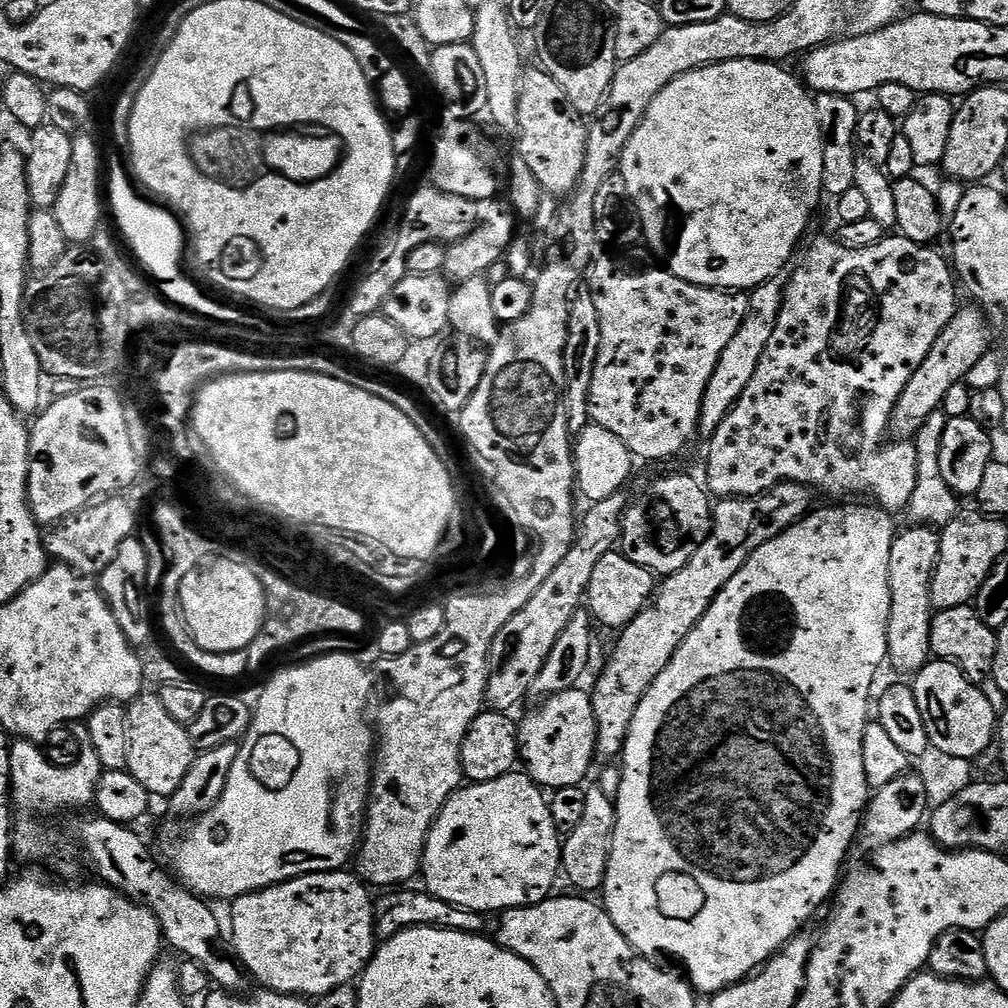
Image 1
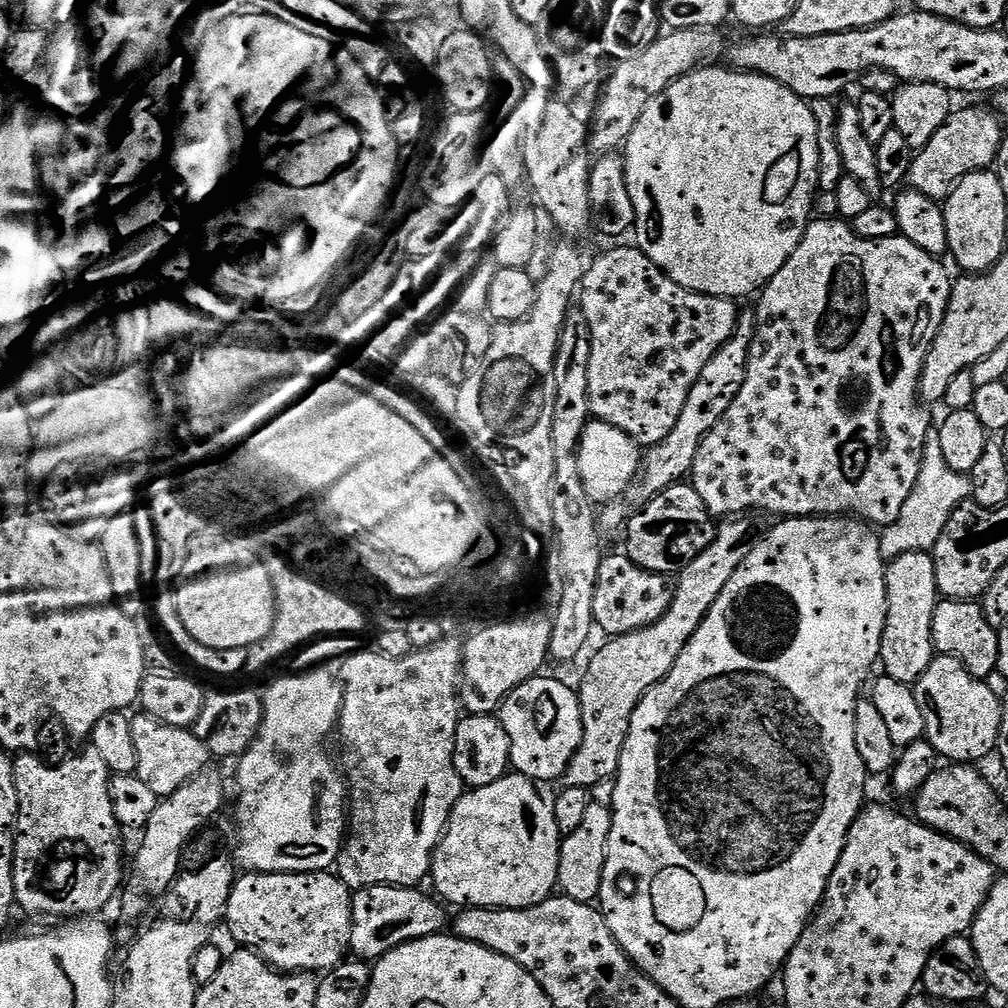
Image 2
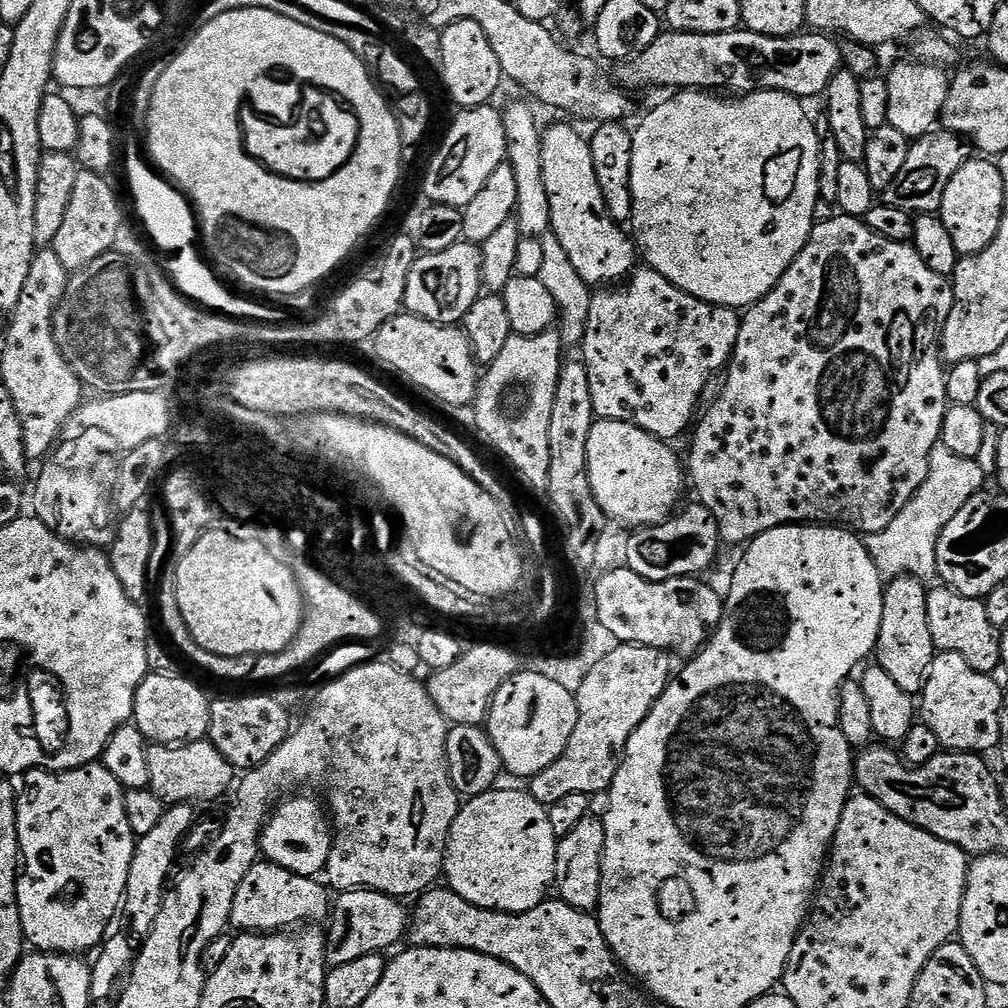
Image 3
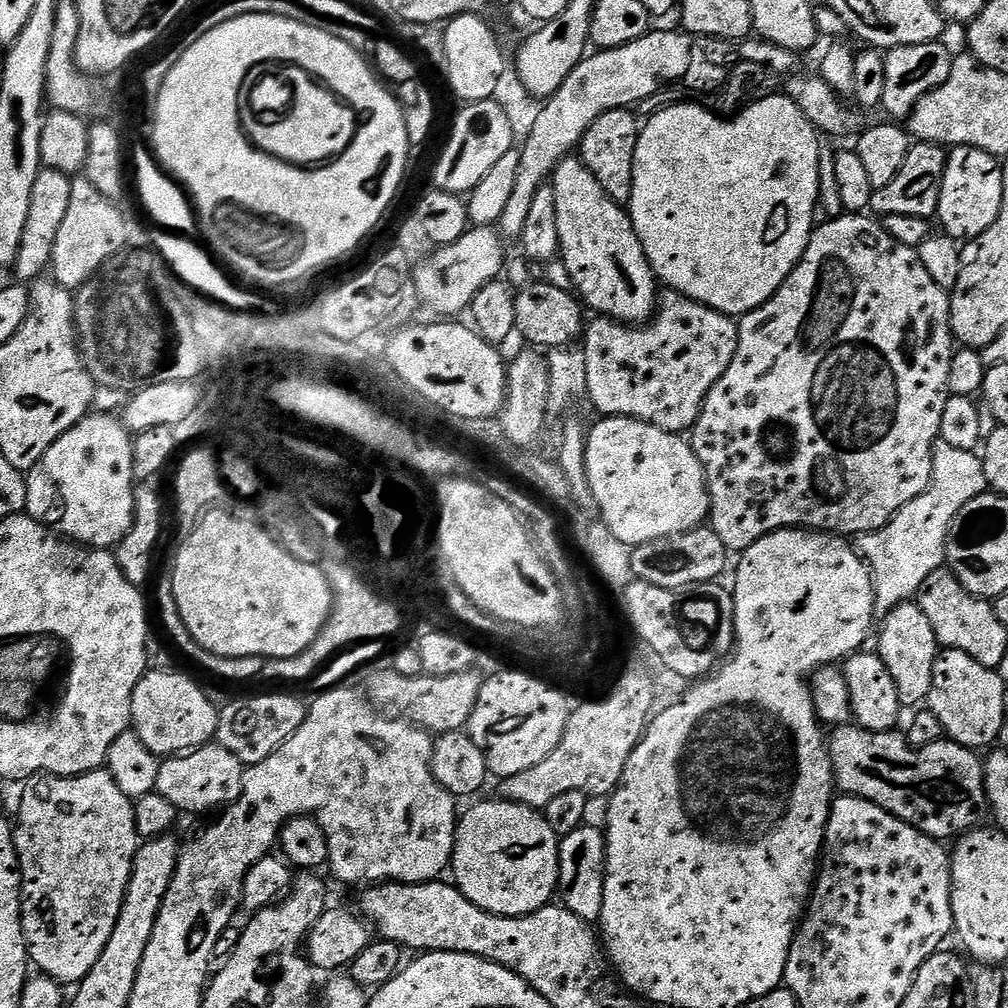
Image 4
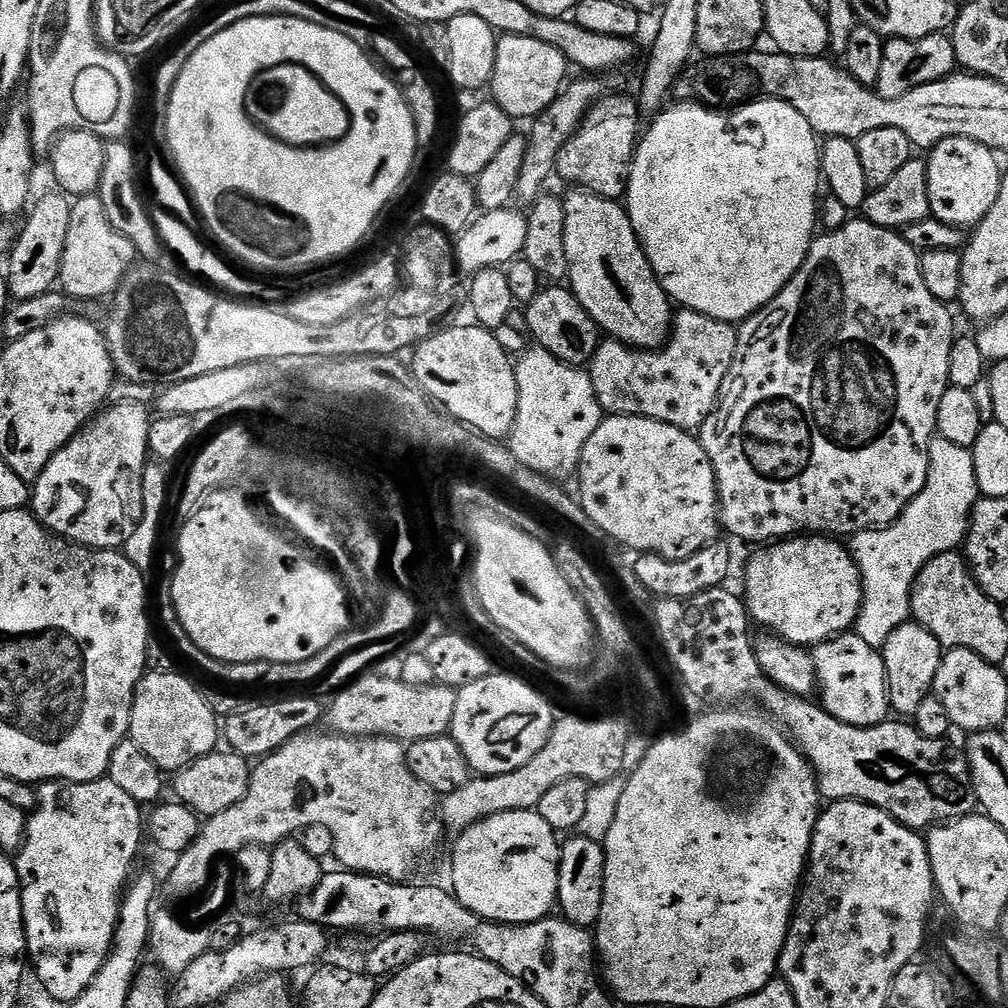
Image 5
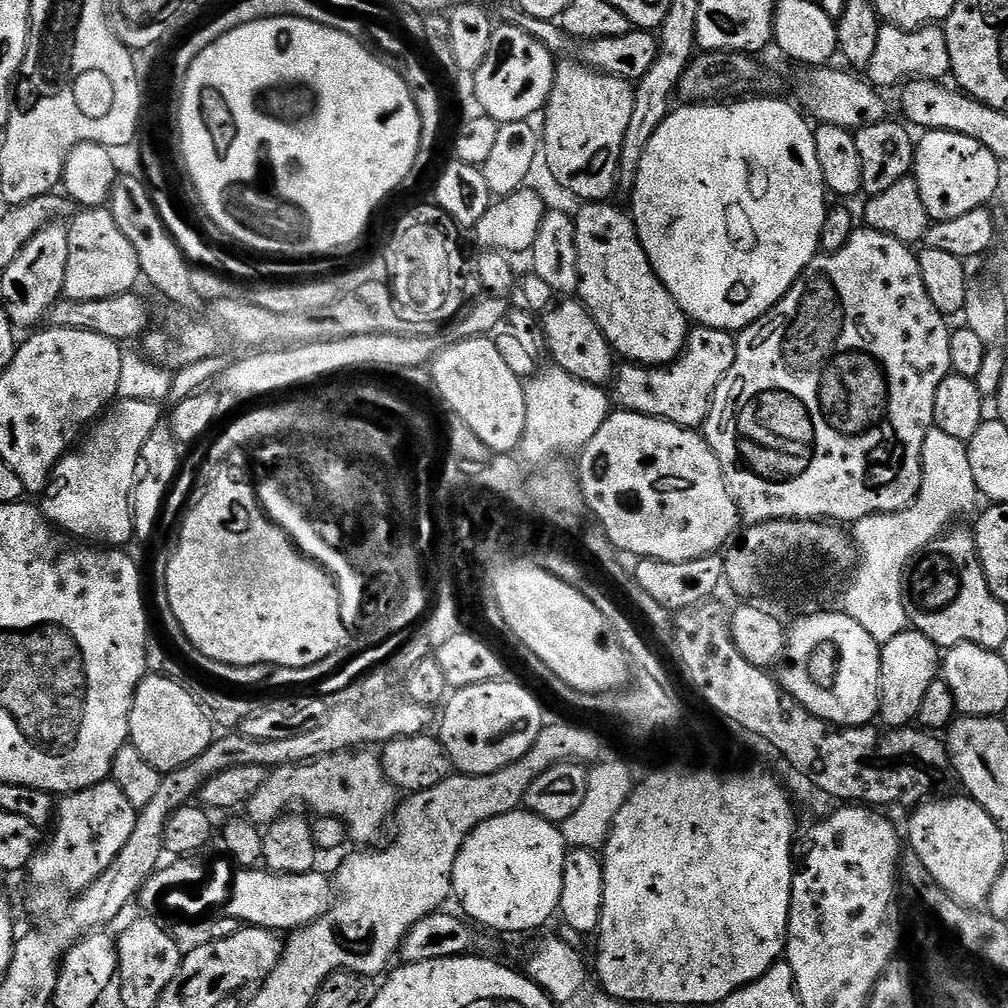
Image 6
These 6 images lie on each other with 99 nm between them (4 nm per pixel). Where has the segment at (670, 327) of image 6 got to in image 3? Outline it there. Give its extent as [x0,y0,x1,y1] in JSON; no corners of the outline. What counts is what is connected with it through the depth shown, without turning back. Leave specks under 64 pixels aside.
[542,122,638,286]

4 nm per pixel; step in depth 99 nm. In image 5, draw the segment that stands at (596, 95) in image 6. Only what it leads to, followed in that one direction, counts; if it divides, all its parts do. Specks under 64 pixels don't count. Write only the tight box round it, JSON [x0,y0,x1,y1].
[555,96,642,201]

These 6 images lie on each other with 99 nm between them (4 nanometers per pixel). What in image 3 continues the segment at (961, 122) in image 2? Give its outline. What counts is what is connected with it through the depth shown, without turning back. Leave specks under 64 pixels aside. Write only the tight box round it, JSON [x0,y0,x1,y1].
[883,130,970,214]

